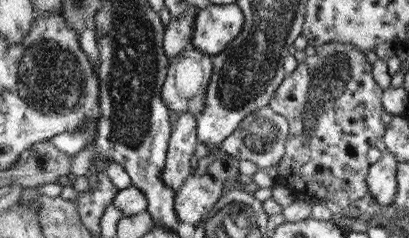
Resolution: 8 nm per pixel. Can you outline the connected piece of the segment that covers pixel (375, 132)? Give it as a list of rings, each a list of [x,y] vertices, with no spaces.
[[[326,43],[318,46],[314,56],[307,56],[290,76],[285,77],[269,106],[278,115],[289,120],[289,135],[285,143],[285,155],[276,165],[278,179],[286,188],[294,188],[296,194],[320,197],[338,204],[347,211],[352,201],[369,195],[368,175],[370,163],[366,159],[368,149],[377,146],[384,135],[382,125],[382,87],[372,79],[372,66],[366,61],[366,53],[349,43]]]

